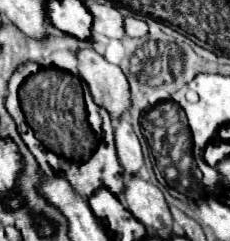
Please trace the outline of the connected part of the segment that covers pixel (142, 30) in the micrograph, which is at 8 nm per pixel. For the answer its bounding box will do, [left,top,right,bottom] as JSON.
[123,16,147,38]

